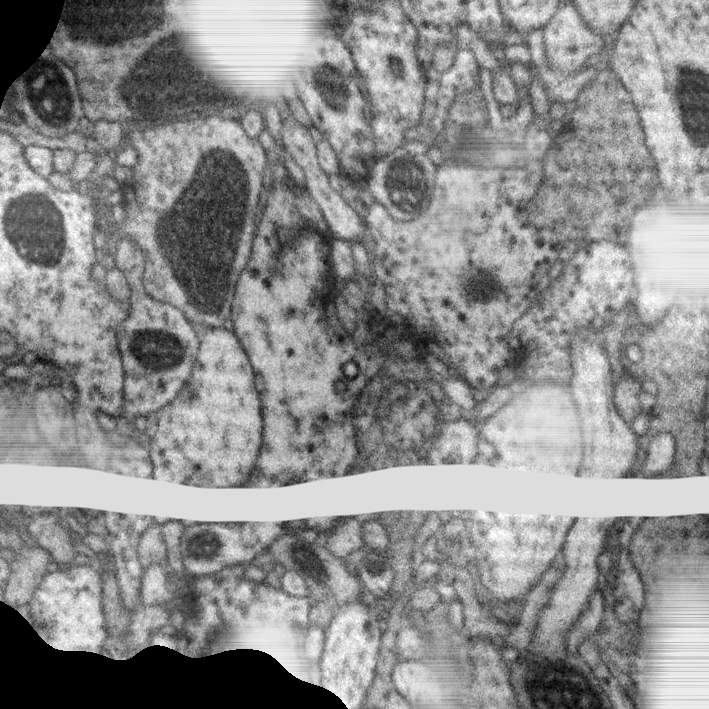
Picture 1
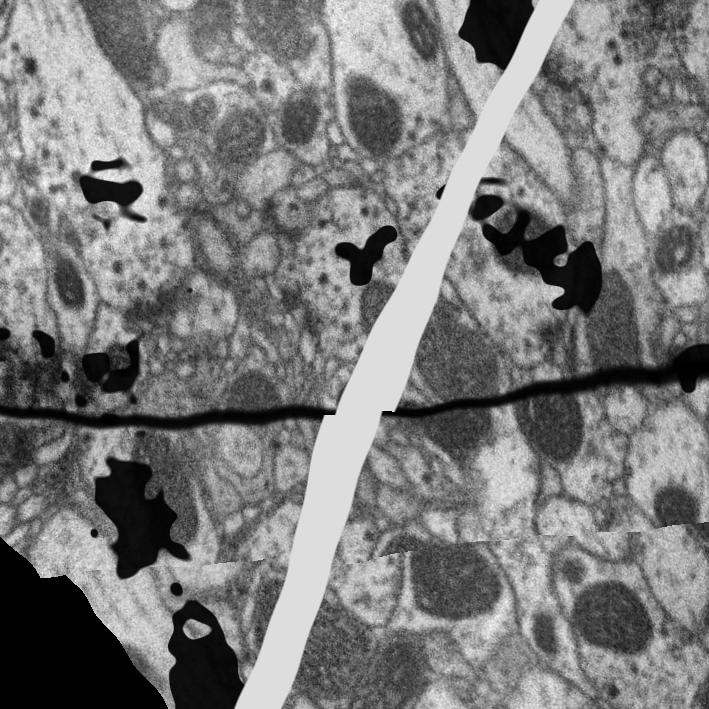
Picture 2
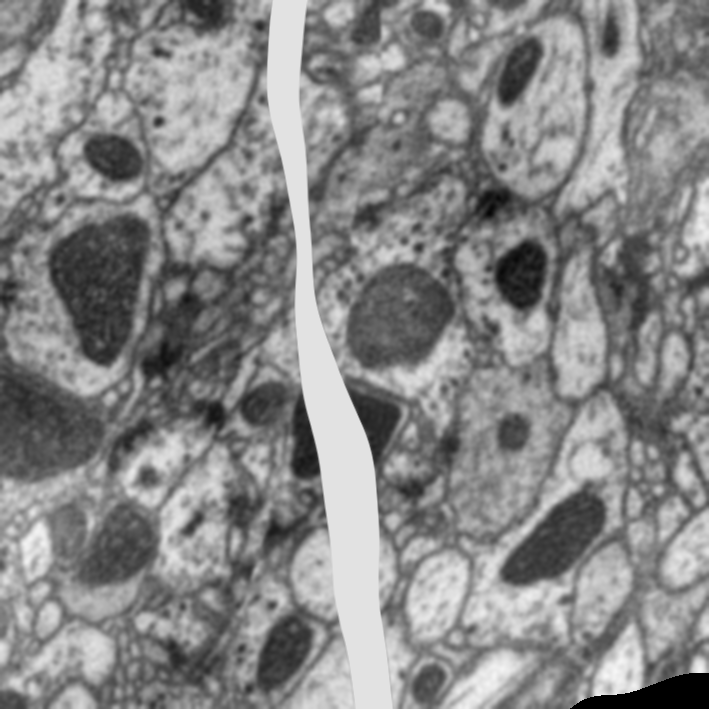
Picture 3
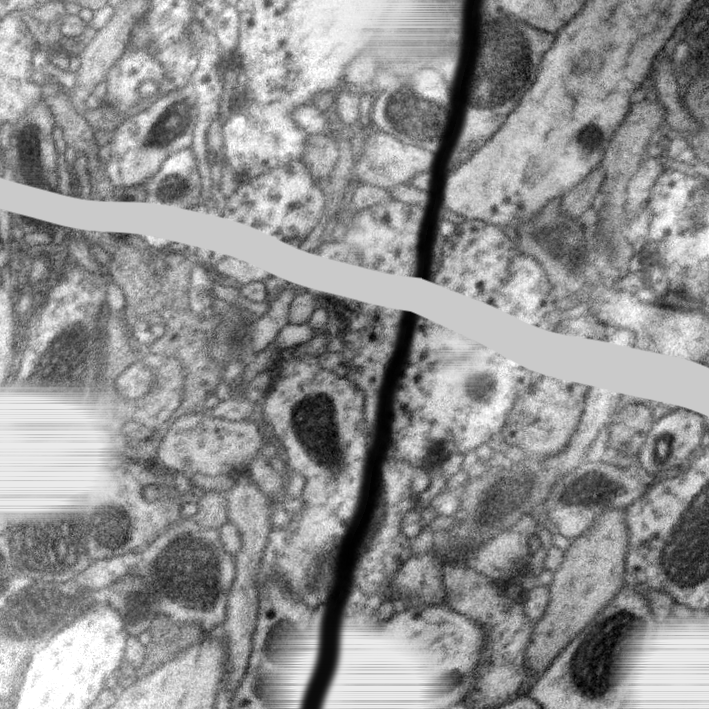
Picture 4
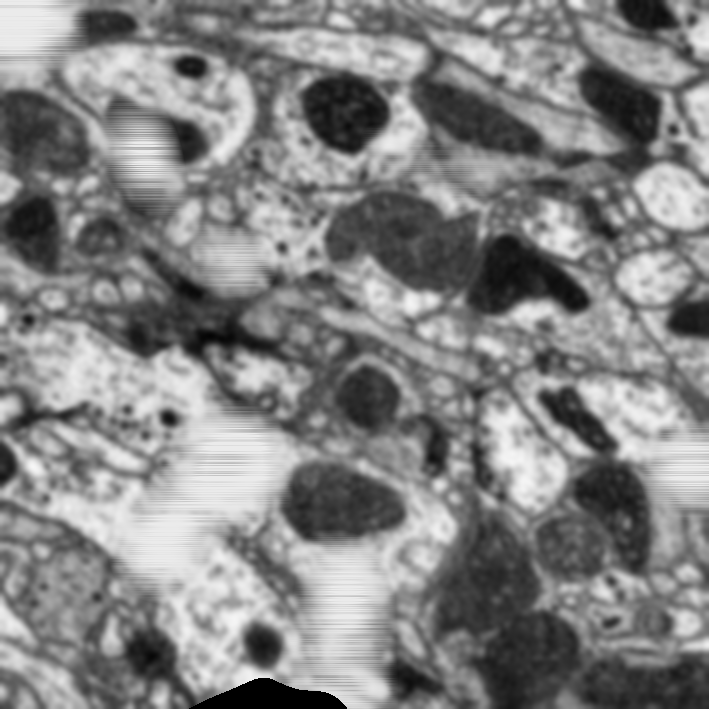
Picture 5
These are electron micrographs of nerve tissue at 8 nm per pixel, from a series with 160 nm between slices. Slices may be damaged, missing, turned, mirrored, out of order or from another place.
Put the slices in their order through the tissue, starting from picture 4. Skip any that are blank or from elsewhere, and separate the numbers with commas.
4, 2, 5, 3, 1

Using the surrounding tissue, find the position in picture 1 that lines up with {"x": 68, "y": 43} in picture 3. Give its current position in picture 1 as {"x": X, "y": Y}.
{"x": 88, "y": 436}

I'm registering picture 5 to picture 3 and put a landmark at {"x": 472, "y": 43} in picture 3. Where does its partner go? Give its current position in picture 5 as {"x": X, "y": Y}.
{"x": 114, "y": 184}

